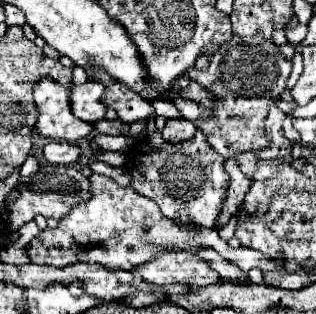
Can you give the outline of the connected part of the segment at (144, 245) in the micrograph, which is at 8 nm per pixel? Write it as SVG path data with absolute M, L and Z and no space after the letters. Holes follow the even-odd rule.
M92 174L92 198L86 204L80 204L72 208L72 212L58 222L58 226L46 228L28 244L30 260L34 264L50 264L56 268L70 266L74 262L98 262L110 270L132 270L138 264L150 262L156 258L158 248L174 248L174 250L186 250L186 246L210 246L214 248L224 260L236 264L240 270L250 272L252 268L258 268L260 272L276 272L282 270L282 258L270 260L262 252L256 252L252 248L232 248L228 242L224 242L218 236L216 228L188 228L188 226L176 226L172 220L168 220L156 202L150 198L144 198L132 188L122 188L114 180ZM82 246L106 246L106 252L90 250L88 254L78 254L78 248Z

